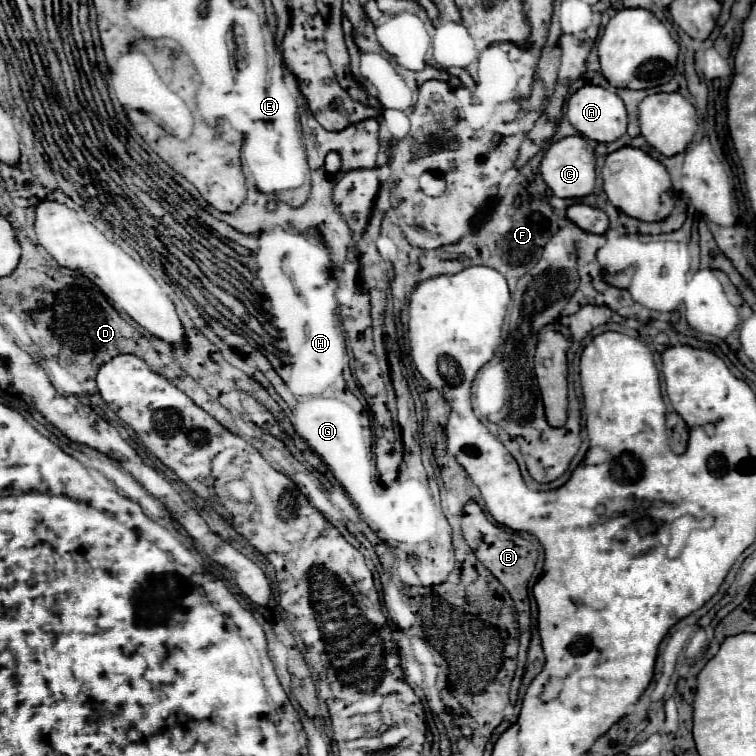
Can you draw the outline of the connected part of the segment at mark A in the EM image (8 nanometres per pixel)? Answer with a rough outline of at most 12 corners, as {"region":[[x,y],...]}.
{"region":[[585,84],[567,100],[571,126],[613,142],[627,130],[623,100]]}

